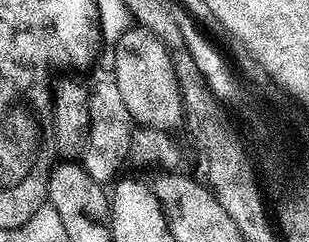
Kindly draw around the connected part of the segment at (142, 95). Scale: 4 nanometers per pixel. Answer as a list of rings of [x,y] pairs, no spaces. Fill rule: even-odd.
[[[130,27],[112,46],[113,78],[123,95],[130,118],[138,126],[172,127],[182,120],[181,96],[167,47],[154,33],[140,27]]]

